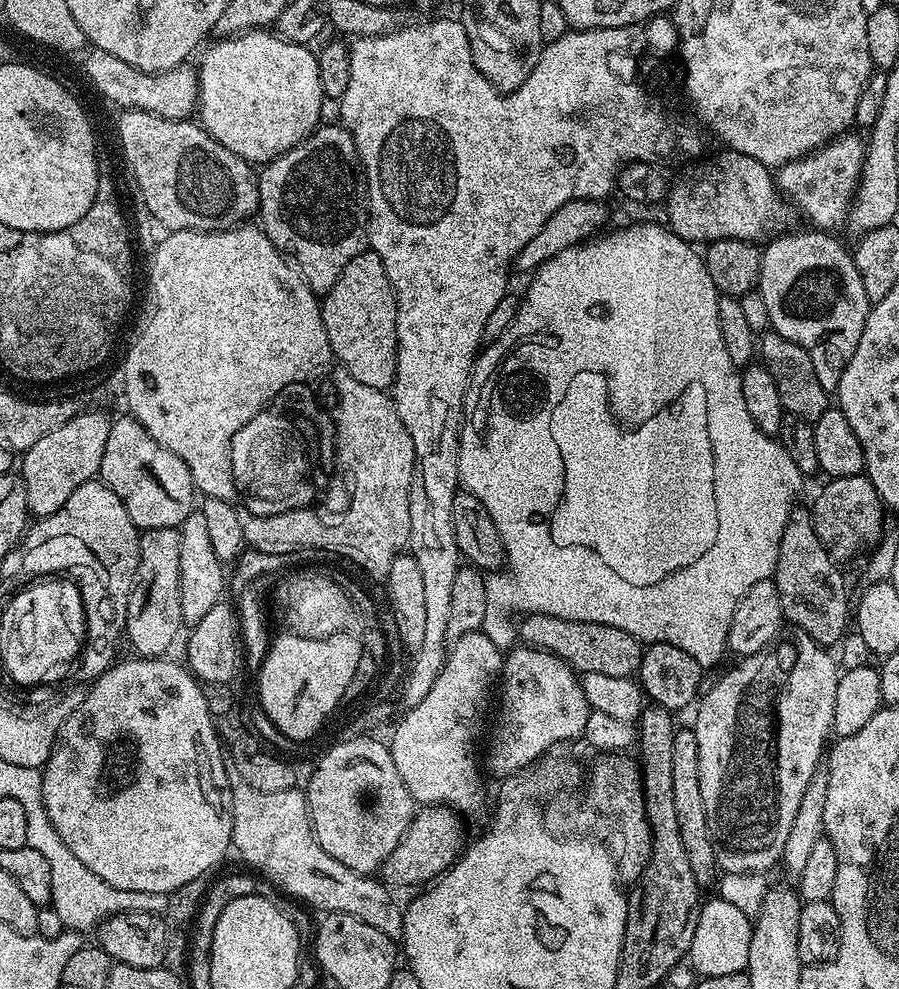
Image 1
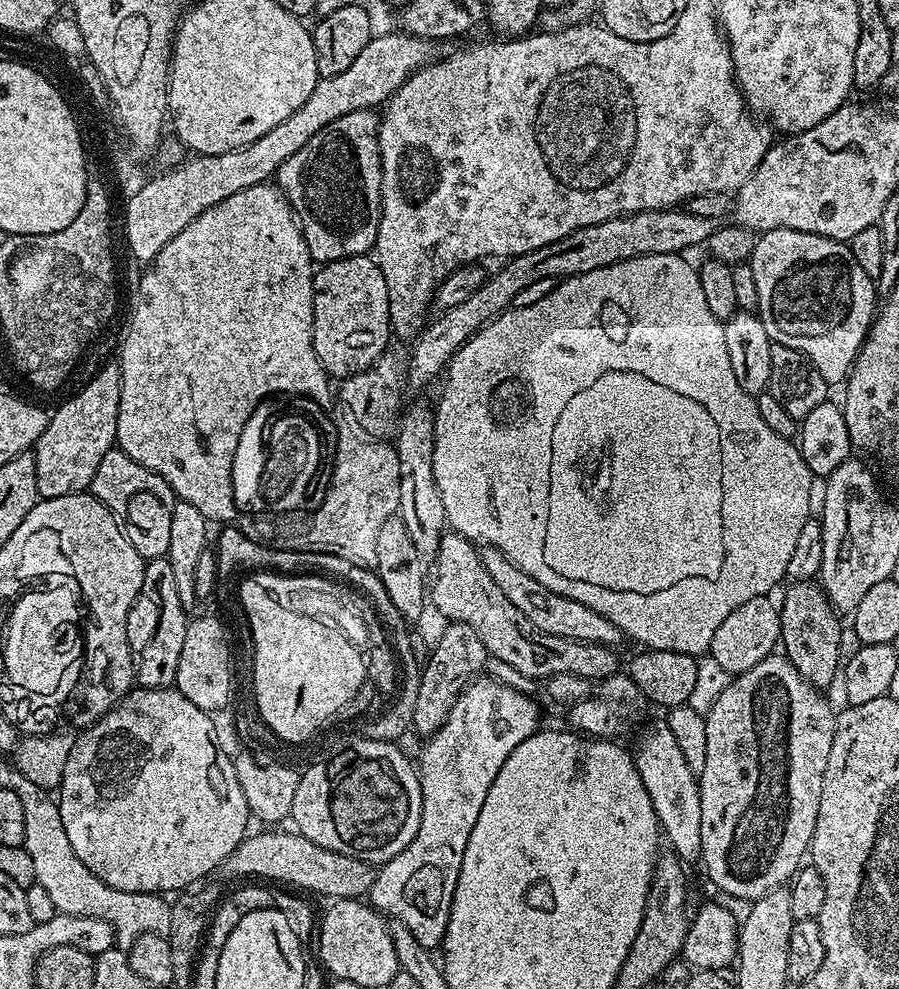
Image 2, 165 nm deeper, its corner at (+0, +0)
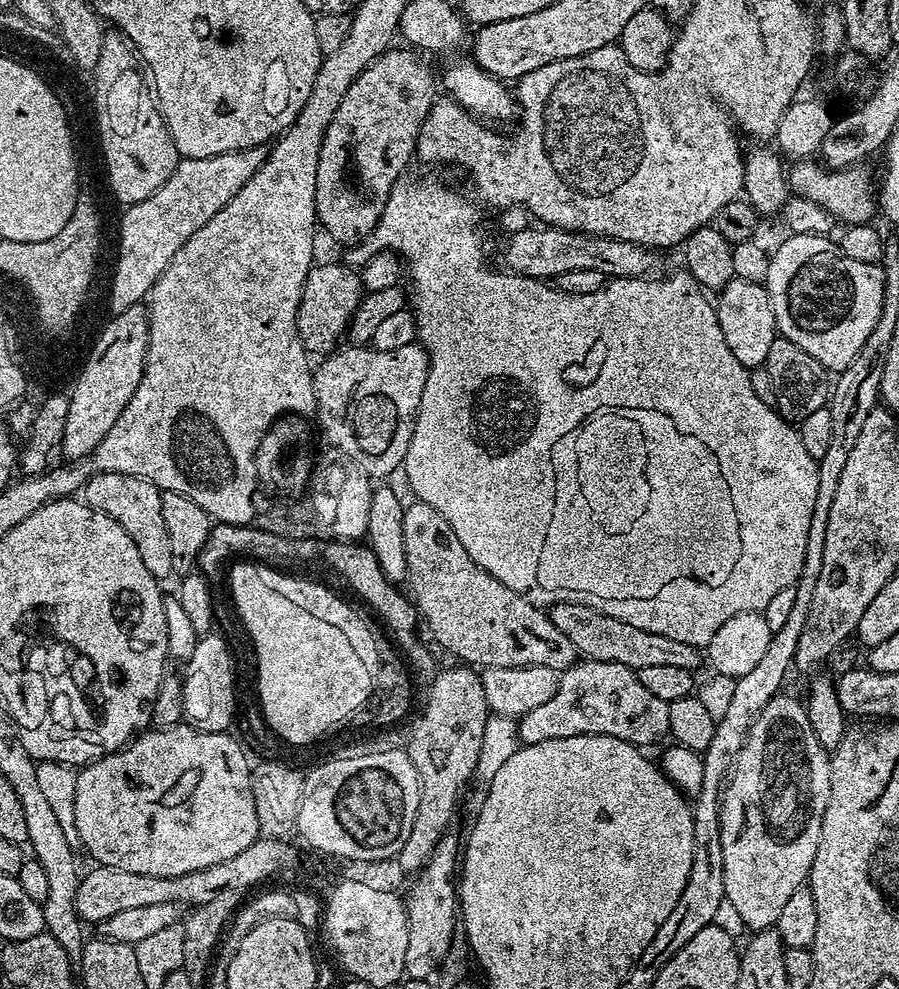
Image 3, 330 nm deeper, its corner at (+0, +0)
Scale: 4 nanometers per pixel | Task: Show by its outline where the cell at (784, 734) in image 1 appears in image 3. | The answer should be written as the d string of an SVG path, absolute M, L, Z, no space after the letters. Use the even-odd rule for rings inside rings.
M781 694L770 698L766 706L758 714L758 718L750 726L748 736L744 740L742 750L738 754L735 765L726 781L726 787L720 798L720 841L722 842L722 874L724 875L724 898L738 910L738 918L742 918L745 929L753 933L763 932L778 922L778 913L786 907L786 901L794 894L794 890L805 887L810 870L814 866L814 854L818 854L818 838L822 834L822 814L826 814L826 802L830 802L830 778L832 777L832 761L829 749L823 748L814 738L814 730L810 726L808 709L792 696Z

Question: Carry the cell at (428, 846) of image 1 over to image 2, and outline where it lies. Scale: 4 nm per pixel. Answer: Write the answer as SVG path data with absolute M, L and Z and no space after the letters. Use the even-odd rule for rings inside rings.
M289 830L260 832L256 840L252 834L245 835L244 841L224 861L222 872L228 876L261 876L264 879L261 881L291 886L293 889L305 888L308 892L317 892L332 900L354 900L367 897L368 891L374 886L377 869L365 866L346 854L326 850L299 832Z

